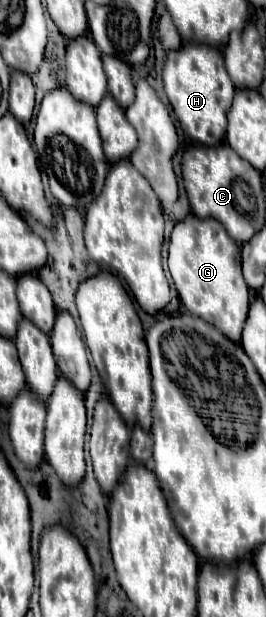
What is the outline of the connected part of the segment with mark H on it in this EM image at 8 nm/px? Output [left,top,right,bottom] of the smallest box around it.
[164,45,234,147]

